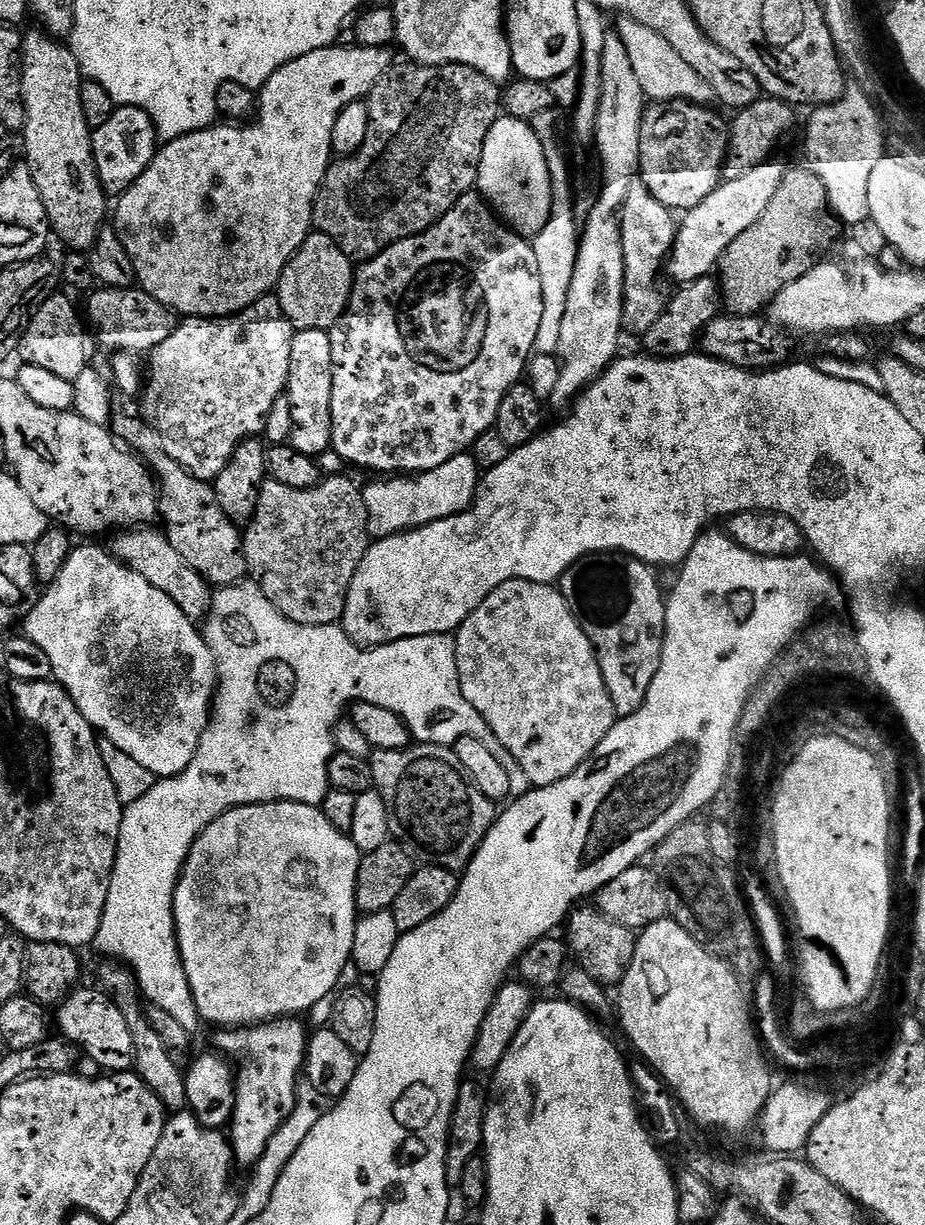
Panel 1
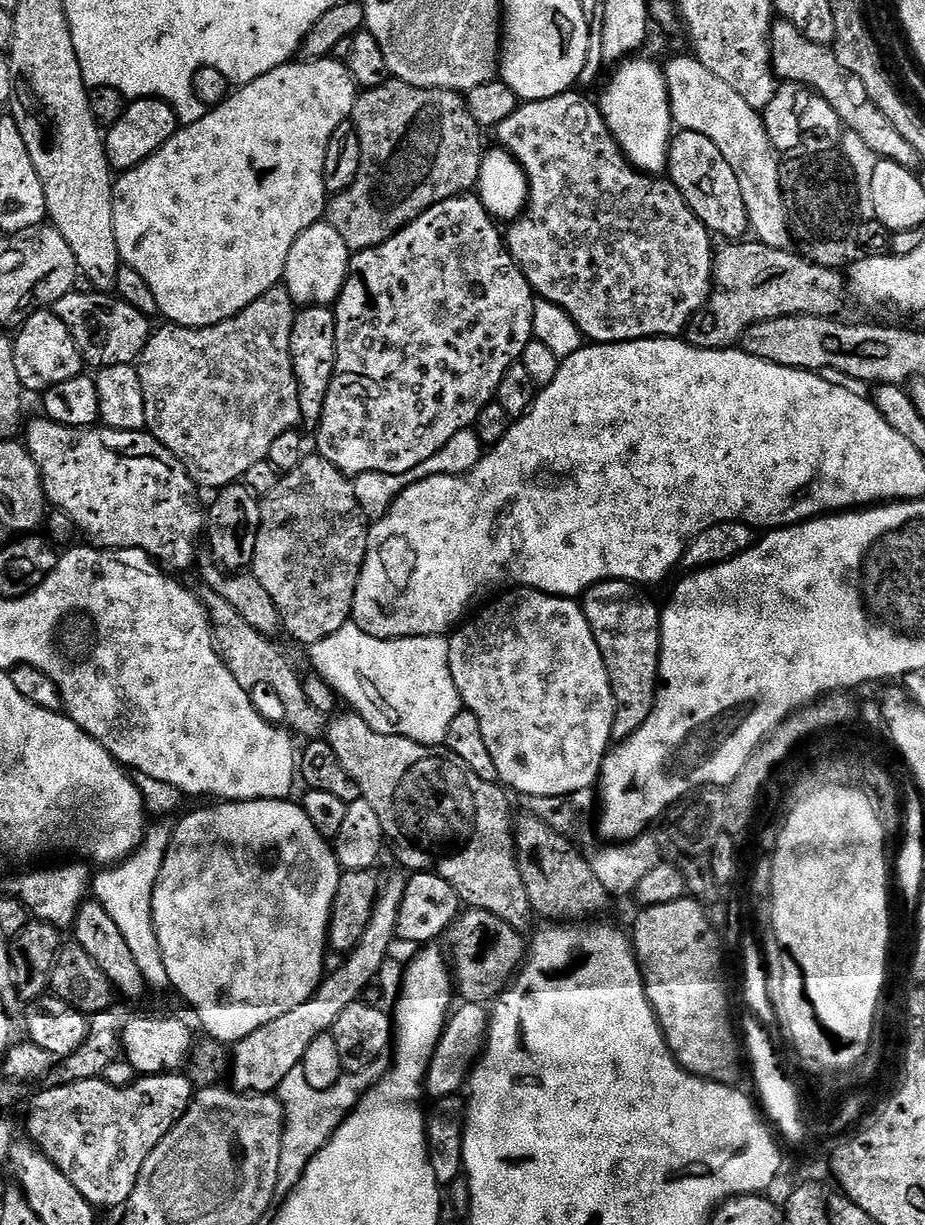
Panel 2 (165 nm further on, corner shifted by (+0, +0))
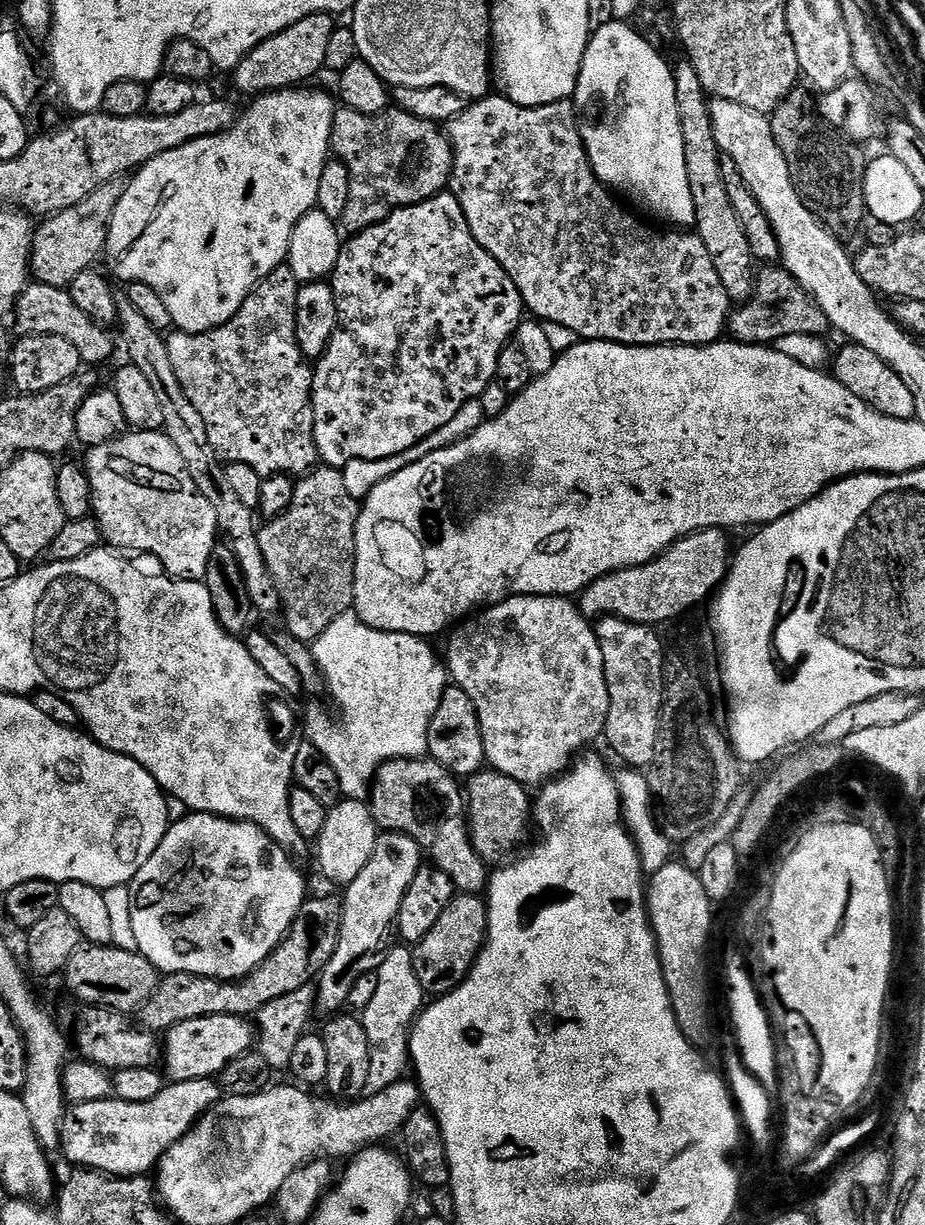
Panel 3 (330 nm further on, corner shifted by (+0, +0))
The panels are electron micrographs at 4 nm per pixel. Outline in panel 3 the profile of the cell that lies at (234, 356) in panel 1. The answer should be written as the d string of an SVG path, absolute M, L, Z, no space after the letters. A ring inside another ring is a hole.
M281 266L254 288L242 302L238 314L230 318L222 326L212 328L209 332L181 332L173 331L167 337L168 349L170 350L170 363L174 366L174 374L178 374L178 382L182 382L182 390L186 390L186 398L194 402L194 410L202 414L202 422L206 422L210 434L210 446L220 455L221 460L228 464L245 464L258 470L260 477L266 476L290 476L293 478L303 477L317 467L318 457L316 443L314 442L314 410L312 409L312 378L313 369L309 361L302 354L296 337L296 311L298 310L298 290L301 281L294 278L294 274L286 266Z

